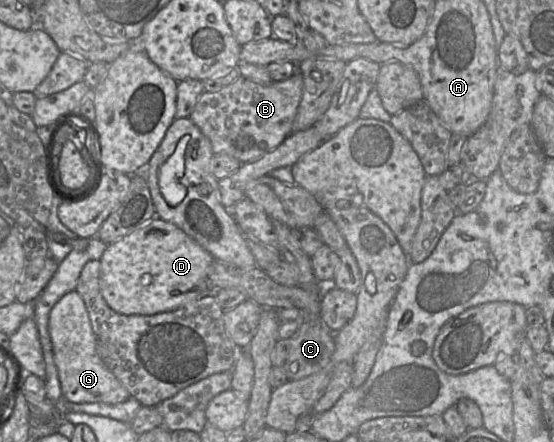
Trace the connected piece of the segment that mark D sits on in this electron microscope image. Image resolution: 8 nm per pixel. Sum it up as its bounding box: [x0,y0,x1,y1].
[100,216,213,315]

